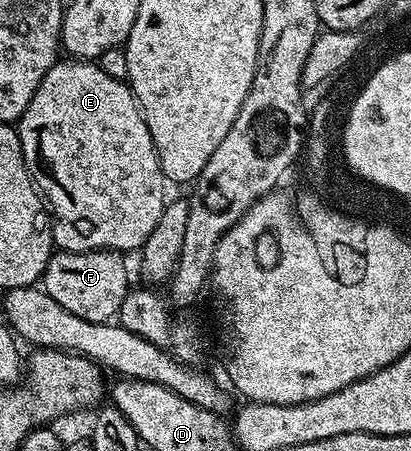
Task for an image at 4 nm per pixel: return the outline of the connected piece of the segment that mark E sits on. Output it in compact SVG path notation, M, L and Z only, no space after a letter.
M59 59L41 79L41 87L29 99L25 115L17 122L21 151L36 189L45 198L53 218L53 241L68 253L94 249L138 251L149 239L165 204L165 178L149 127L139 112L139 102L127 81L105 75L95 61Z

